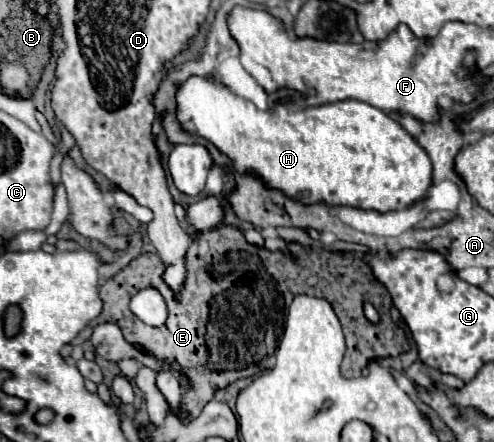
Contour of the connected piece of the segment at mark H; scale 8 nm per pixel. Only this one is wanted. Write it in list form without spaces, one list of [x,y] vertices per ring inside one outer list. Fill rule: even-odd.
[[[190,76],[176,84],[176,120],[186,134],[202,136],[212,142],[230,158],[238,174],[250,170],[250,174],[258,174],[266,186],[274,186],[274,190],[282,190],[282,194],[298,198],[302,204],[324,202],[332,206],[390,212],[418,202],[432,186],[432,162],[428,154],[396,120],[366,102],[342,100],[294,108],[290,100],[280,100],[268,110],[258,110],[254,102],[234,94],[228,86],[204,76]]]

